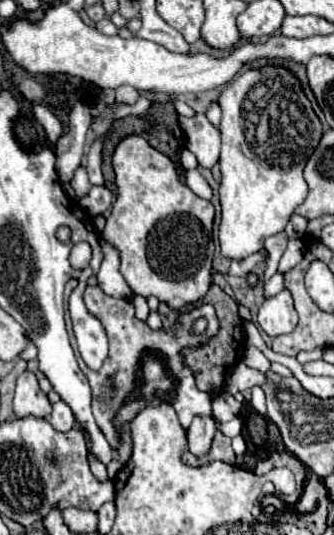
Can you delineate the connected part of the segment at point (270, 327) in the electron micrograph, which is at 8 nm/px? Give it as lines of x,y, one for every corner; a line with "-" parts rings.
282,290
280,294
264,300
264,304
258,310
258,324
272,338
290,334
296,328
296,322
298,316
288,290

